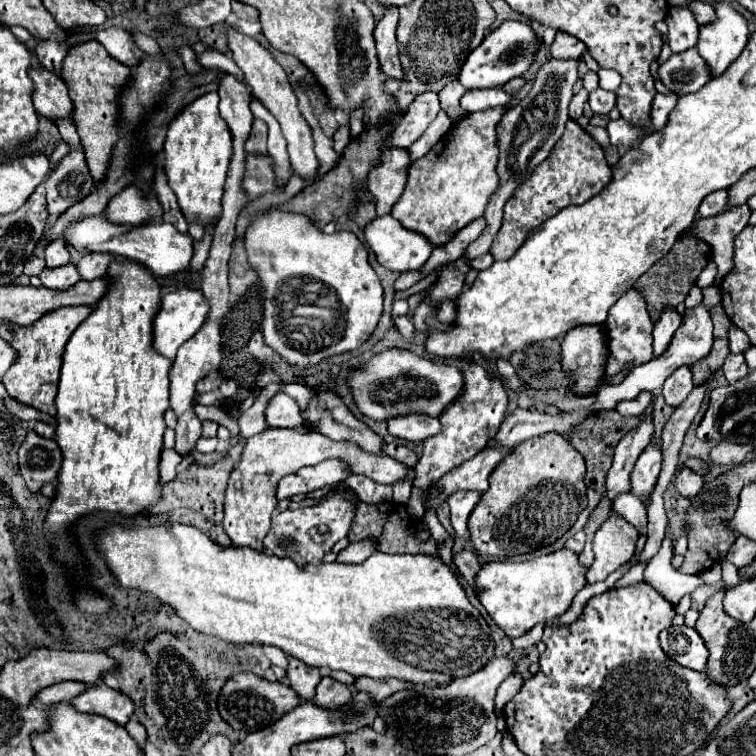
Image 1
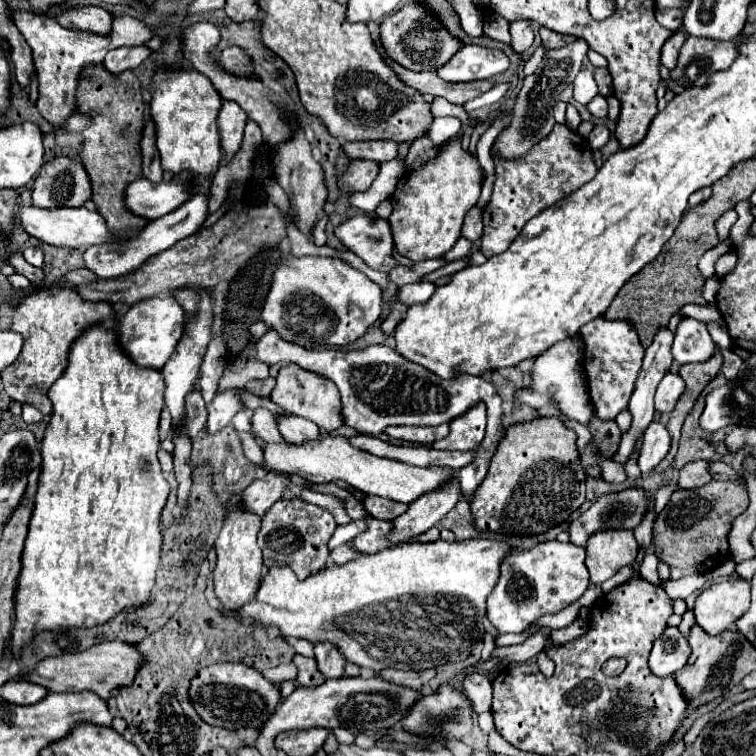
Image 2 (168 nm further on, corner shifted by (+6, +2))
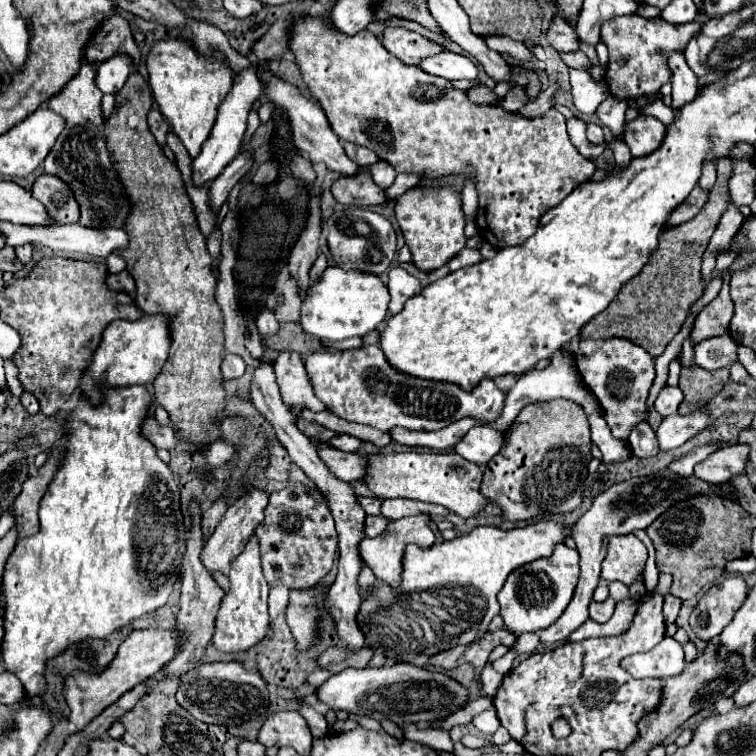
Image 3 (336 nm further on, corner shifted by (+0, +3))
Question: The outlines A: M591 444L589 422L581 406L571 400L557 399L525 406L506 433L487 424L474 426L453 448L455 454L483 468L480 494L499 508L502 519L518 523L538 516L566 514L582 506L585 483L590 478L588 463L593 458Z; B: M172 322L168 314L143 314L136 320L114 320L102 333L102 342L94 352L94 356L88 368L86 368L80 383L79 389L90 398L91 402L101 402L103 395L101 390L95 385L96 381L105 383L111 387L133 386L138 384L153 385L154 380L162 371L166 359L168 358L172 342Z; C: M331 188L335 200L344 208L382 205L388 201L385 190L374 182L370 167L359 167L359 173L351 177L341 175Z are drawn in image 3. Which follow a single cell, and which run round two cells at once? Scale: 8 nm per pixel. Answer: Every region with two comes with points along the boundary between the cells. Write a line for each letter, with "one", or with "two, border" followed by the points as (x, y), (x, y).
A: two, border (504, 433), (502, 445), (483, 468)
B: one
C: one

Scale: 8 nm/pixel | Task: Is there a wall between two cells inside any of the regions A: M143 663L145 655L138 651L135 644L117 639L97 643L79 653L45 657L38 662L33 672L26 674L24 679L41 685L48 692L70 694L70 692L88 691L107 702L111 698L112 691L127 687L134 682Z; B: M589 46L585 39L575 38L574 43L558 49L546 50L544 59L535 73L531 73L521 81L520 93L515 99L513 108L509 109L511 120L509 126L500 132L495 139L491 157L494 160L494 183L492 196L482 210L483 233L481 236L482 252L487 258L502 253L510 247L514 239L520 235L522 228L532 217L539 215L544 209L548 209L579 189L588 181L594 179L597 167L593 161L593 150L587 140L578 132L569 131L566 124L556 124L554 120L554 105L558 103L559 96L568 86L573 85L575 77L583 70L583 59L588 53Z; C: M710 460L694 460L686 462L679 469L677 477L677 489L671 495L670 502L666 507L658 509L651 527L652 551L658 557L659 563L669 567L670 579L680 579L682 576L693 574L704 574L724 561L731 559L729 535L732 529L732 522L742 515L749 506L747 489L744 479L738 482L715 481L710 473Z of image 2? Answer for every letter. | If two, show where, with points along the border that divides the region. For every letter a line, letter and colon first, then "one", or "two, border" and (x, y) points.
A: one
B: two, border (555, 123), (552, 129), (523, 155), (503, 158), (492, 151)
C: two, border (713, 480), (696, 488), (677, 488)

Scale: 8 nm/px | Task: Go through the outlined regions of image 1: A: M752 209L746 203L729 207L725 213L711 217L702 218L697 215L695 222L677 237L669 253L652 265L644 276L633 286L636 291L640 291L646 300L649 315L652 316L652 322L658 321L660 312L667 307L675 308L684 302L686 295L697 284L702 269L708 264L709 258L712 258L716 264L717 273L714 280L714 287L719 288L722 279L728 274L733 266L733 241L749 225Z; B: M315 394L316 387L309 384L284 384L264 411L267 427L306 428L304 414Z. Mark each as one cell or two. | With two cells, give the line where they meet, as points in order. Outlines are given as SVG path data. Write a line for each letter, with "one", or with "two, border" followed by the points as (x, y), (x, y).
A: two, border (686, 232), (697, 235), (706, 242), (711, 248), (711, 257)
B: two, border (280, 390), (285, 392), (295, 402), (303, 414)

